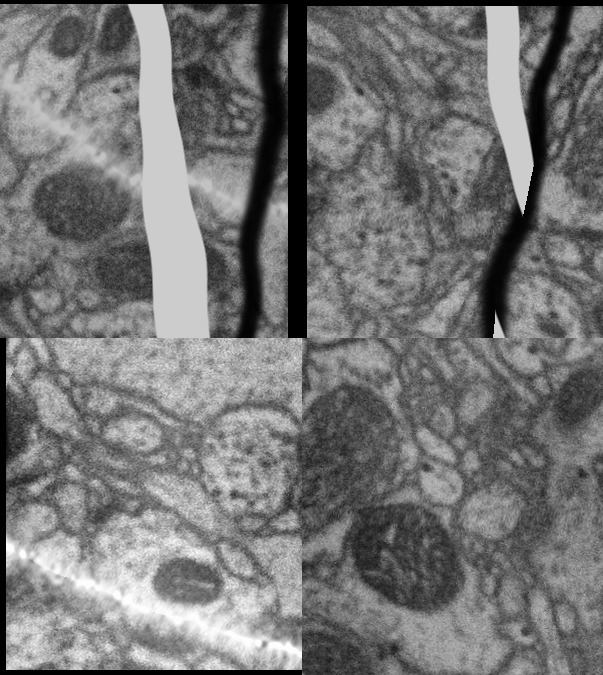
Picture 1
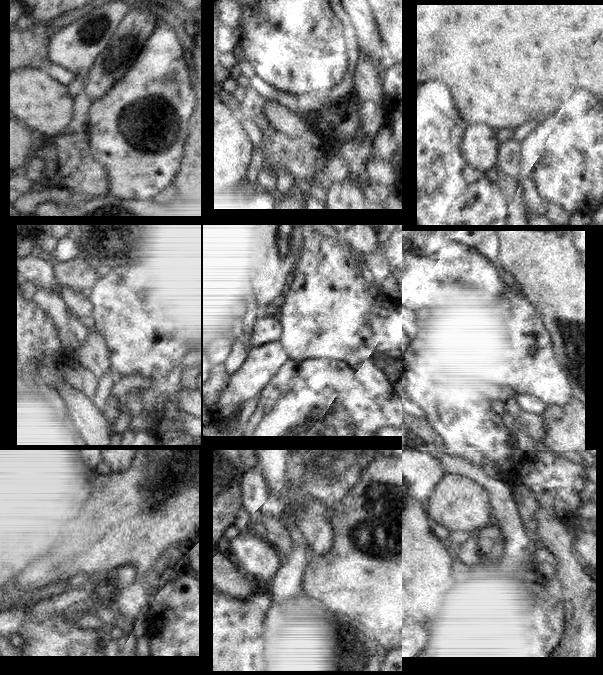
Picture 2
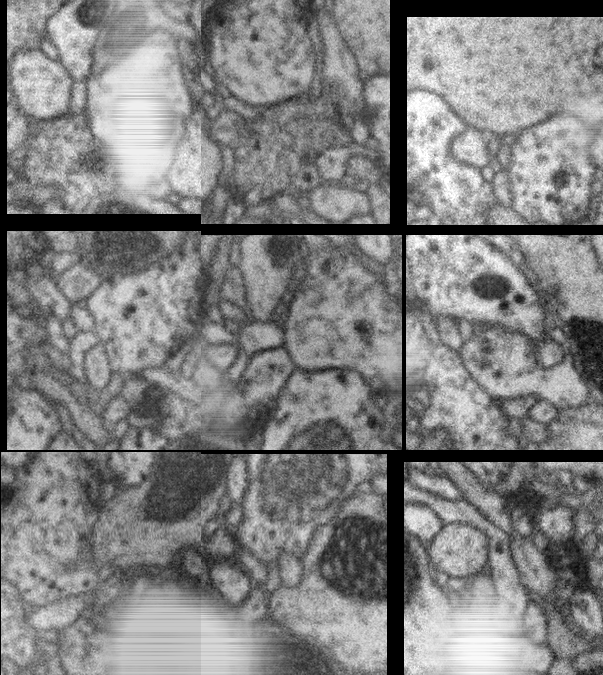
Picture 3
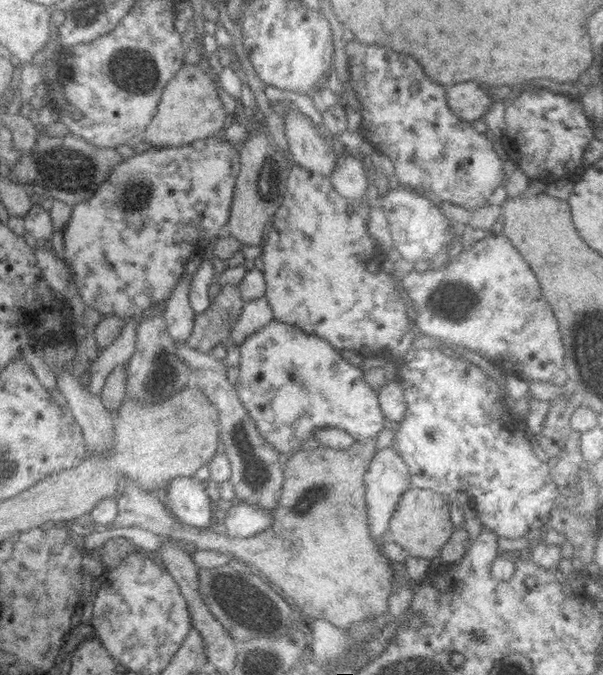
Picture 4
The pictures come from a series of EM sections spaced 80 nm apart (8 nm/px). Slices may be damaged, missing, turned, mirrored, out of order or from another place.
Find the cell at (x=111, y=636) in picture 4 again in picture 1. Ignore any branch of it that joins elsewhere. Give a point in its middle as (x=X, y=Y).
(x=532, y=320)

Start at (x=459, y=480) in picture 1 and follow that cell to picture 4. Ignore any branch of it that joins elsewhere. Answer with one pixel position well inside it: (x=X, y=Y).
(x=387, y=478)

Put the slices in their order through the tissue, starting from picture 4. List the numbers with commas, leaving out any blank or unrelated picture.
4, 2, 3, 1

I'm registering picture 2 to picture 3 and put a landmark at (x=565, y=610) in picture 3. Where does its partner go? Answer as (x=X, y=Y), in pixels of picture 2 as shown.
(x=578, y=560)

